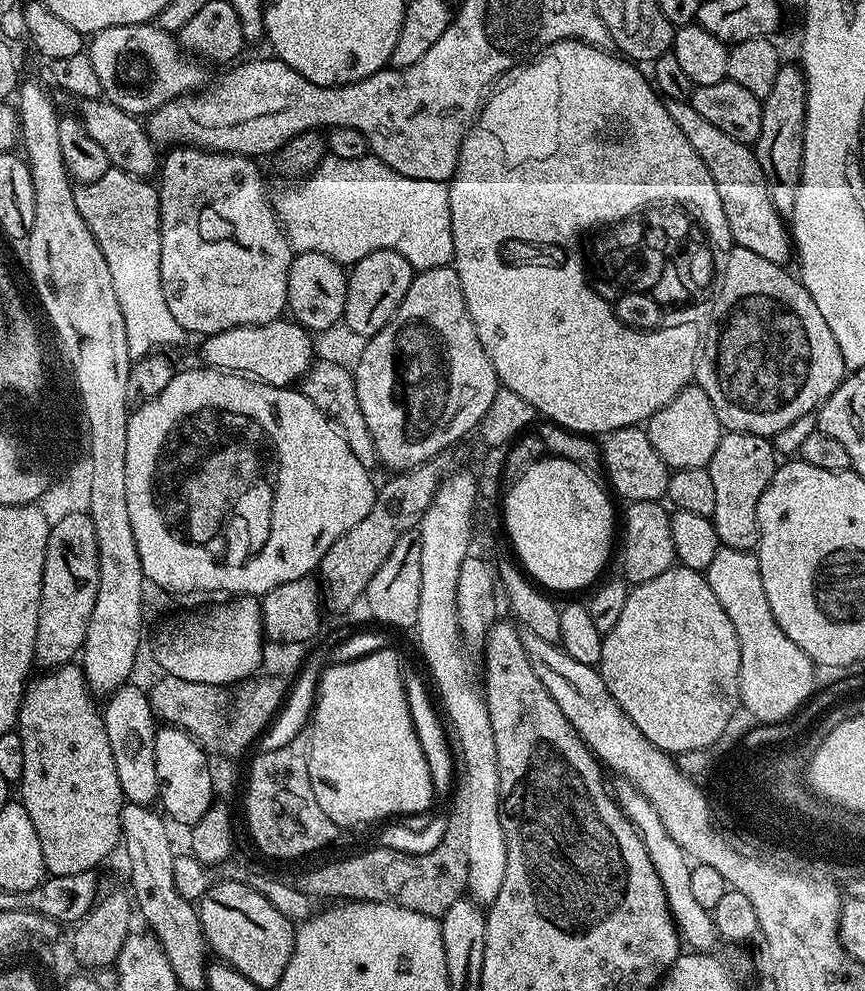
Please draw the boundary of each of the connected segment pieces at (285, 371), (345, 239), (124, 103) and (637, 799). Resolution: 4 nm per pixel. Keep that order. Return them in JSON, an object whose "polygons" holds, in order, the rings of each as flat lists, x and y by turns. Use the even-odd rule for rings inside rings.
{"polygons":[[[291,318,271,320,268,324,231,328,207,337,204,344,205,365,219,368,221,372,235,372,249,378,263,380,279,388,286,388,303,381,314,363,312,340,307,328]],[[328,154,325,155,320,165,309,176,305,176,303,180,285,188,288,189,280,197,275,197,274,207,281,224,284,226,284,233,288,236,288,241,292,244,293,253,317,252,318,254,326,254,330,258,334,258,334,262,351,266,358,263,362,258,366,258,366,254,374,254,374,250,394,250,398,254,402,254,402,258,406,258,414,270,447,268,452,264,454,230,450,222,450,194,448,193,448,184,445,182,430,182,429,180,406,178,406,174,398,174,398,170,386,166,378,157,371,154,357,160,338,158,337,156]],[[155,23,119,24,95,33,86,48,90,62,94,62,94,71,102,82,104,96,114,106,123,112,137,118,144,118,154,110,161,108,179,96,187,96,189,92,197,91,209,83,210,75,203,68,205,65,199,59,193,58,180,47,180,41,173,33,162,30]],[[620,778,617,781,616,788,614,784,616,804,640,833,650,862,664,887,668,908,672,912,672,921,676,924,681,941,693,952,711,953,715,949,712,947,718,944,716,927,712,921,711,911,701,906,690,890,690,874,693,865,690,863,689,856,684,853,682,846,678,846,678,842,674,842,674,838,670,838,670,834,666,832,666,826,662,826,662,818,658,818,658,810,654,810,652,803,628,780]]]}

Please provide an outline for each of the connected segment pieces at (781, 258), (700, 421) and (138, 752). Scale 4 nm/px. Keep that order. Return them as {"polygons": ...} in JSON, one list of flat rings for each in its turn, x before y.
{"polygons":[[[668,100,667,105,670,118,674,118,674,122,678,122,678,130,690,138,690,146,694,146,702,162,706,162,714,178,714,186,718,186,722,210,726,210,726,222,730,222,733,245,754,250,754,254,775,264,787,265,787,260,794,256,794,241,785,217,780,216,778,210,774,210,774,202,770,202,770,190,766,190,766,178,758,166,755,151,747,144,734,142,730,134,722,134,718,126,706,122,706,118,702,118,688,100]],[[693,382,679,392,662,410,658,410,646,422,646,431,654,450,667,462,669,469,707,468,722,435,720,419,714,410,714,402,706,398,706,390]],[[124,685,111,693,105,701,106,706,103,705,102,715,125,799,131,804,151,805,159,797,160,791,157,766,154,763,158,724,149,695,134,685]]]}

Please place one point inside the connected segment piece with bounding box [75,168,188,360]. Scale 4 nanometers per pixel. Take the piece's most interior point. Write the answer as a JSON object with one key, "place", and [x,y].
{"place":[123,211]}

